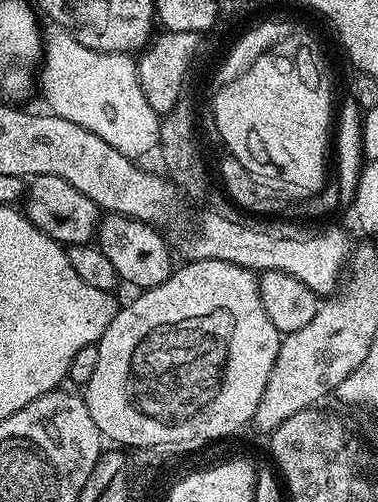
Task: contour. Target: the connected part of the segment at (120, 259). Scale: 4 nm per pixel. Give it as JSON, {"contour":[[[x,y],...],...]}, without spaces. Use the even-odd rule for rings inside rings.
{"contour":[[[106,213],[98,222],[96,244],[104,255],[108,255],[112,267],[116,267],[119,278],[130,285],[138,285],[139,290],[151,289],[170,278],[170,249],[161,237],[159,230],[153,225],[144,223],[135,217]]]}

